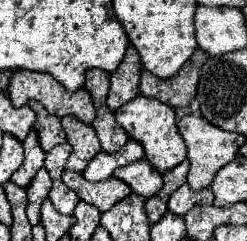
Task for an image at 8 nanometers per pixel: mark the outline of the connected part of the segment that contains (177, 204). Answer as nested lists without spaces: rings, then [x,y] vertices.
[[[182,184],[168,200],[168,210],[172,214],[178,214],[178,216],[184,216],[188,210],[192,210],[196,204],[212,204],[214,196],[212,196],[212,190],[210,188],[204,188],[200,192],[194,192],[190,190],[188,184]]]

